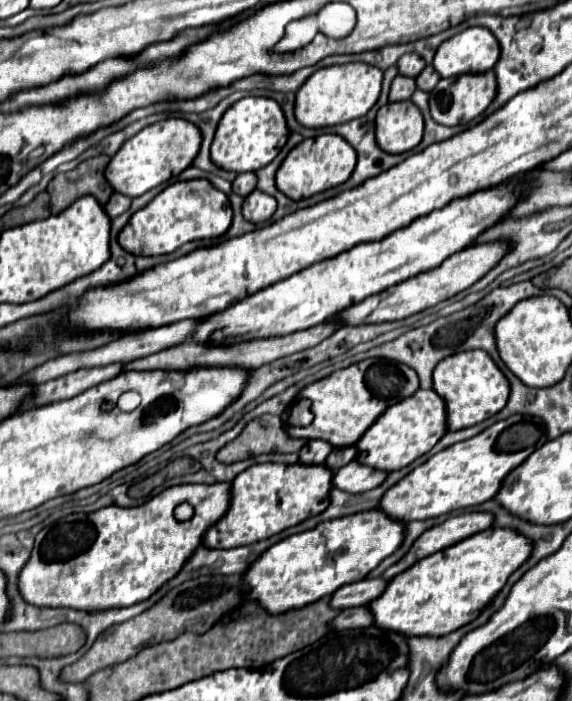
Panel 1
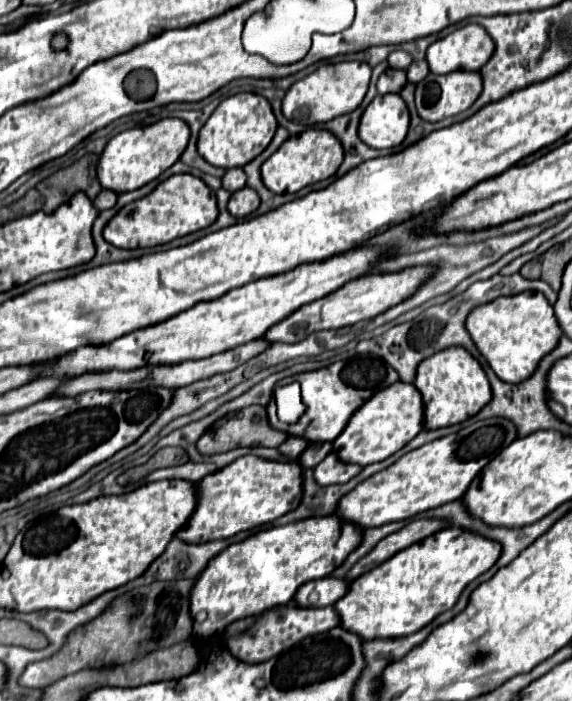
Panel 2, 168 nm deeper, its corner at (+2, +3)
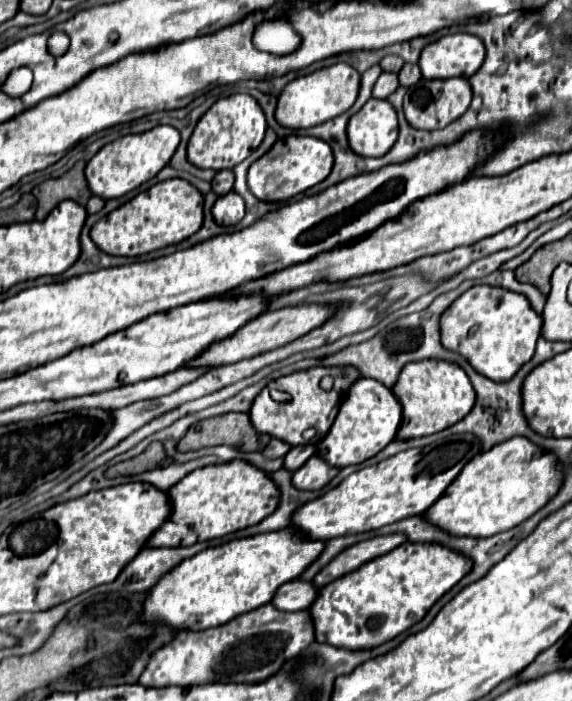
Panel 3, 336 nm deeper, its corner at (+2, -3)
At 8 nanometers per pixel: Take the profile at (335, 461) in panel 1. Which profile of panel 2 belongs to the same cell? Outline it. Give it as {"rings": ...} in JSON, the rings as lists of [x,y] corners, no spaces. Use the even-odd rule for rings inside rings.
{"rings":[[[308,444],[308,448],[304,450],[304,454],[298,458],[298,462],[304,466],[304,468],[314,468],[318,466],[330,452],[332,444]]]}

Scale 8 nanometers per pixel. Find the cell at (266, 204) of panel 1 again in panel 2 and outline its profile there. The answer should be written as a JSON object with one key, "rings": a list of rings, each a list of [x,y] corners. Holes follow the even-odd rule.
{"rings":[[[246,186],[246,188],[232,194],[232,198],[228,202],[228,212],[234,218],[246,218],[252,212],[256,212],[258,206],[260,206],[260,196],[256,194],[256,190]]]}

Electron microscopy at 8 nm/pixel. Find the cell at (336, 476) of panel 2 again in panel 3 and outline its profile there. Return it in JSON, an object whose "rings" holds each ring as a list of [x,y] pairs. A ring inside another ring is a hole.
{"rings":[[[312,456],[312,458],[308,458],[308,462],[304,466],[300,466],[296,472],[292,472],[292,484],[298,490],[320,490],[336,474],[338,474],[338,468],[332,468],[318,456]]]}

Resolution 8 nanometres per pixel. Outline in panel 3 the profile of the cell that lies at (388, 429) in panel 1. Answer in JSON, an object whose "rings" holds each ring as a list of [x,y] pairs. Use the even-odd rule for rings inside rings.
{"rings":[[[360,378],[344,394],[344,400],[340,402],[340,412],[336,414],[328,436],[324,436],[324,440],[316,444],[316,456],[336,468],[360,464],[394,440],[396,430],[400,426],[400,416],[400,402],[396,400],[390,388],[376,380]]]}

